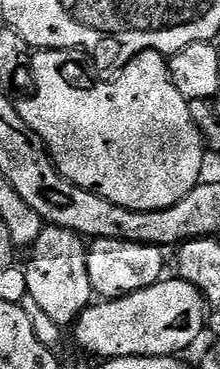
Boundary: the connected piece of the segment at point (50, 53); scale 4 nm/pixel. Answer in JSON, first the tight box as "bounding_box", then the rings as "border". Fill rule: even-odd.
{"bounding_box":[17,49,204,211],"border":[[[43,49],[35,52],[28,62],[28,73],[34,76],[34,94],[27,101],[19,100],[17,102],[18,114],[24,119],[24,123],[28,123],[30,130],[37,133],[39,141],[42,142],[46,152],[49,153],[50,159],[54,162],[58,172],[72,183],[76,183],[80,187],[108,199],[120,207],[152,211],[153,209],[163,209],[180,203],[180,199],[184,199],[184,195],[188,195],[188,191],[192,191],[200,184],[201,177],[198,176],[202,173],[204,142],[201,135],[198,134],[198,124],[194,122],[190,102],[186,100],[184,95],[180,95],[180,91],[176,91],[176,83],[172,83],[169,60],[163,54],[149,49],[140,55],[136,55],[128,64],[117,70],[115,77],[118,78],[115,81],[93,81],[86,74],[86,69],[82,66],[82,61],[78,57],[81,56],[73,49]]]}

